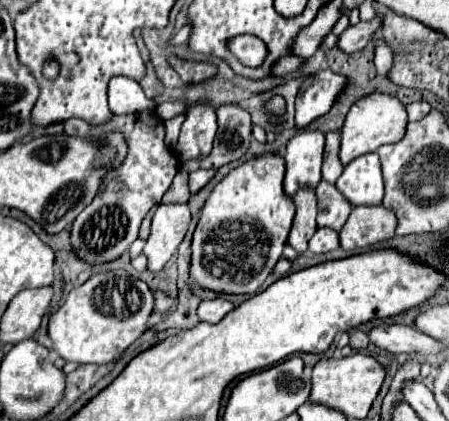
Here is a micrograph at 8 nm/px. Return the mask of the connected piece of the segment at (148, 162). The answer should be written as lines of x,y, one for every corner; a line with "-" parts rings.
142,111
130,115
112,115
102,125
90,125
84,119
68,119
64,123
64,133
98,137
108,131
122,131
130,145
126,163
112,175
106,175
102,187
94,201
76,217
72,225
72,247
76,255
88,263
108,263
120,257
132,241
138,239
138,229
148,213
148,209
162,201
162,195
168,191
174,175
180,169
180,161
164,143
164,121
156,111

